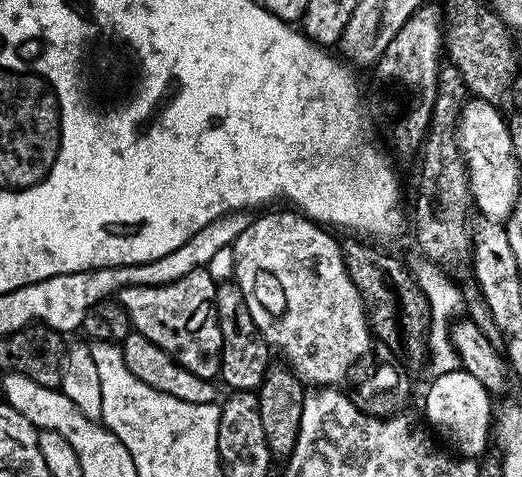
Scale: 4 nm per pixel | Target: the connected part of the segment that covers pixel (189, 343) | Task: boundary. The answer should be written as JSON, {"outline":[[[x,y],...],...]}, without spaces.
{"outline":[[[206,268],[192,270],[192,274],[184,274],[184,278],[176,278],[176,282],[168,282],[164,286],[132,286],[117,293],[116,299],[130,319],[133,331],[148,338],[160,350],[164,350],[180,366],[184,366],[192,374],[205,380],[214,380],[222,370],[222,339],[214,299],[218,284],[212,279]]]}

